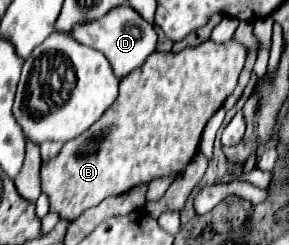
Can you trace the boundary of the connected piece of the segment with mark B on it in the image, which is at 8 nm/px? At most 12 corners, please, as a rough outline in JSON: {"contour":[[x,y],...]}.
{"contour":[[235,41],[153,53],[41,165],[51,211],[177,177],[233,93]]}

